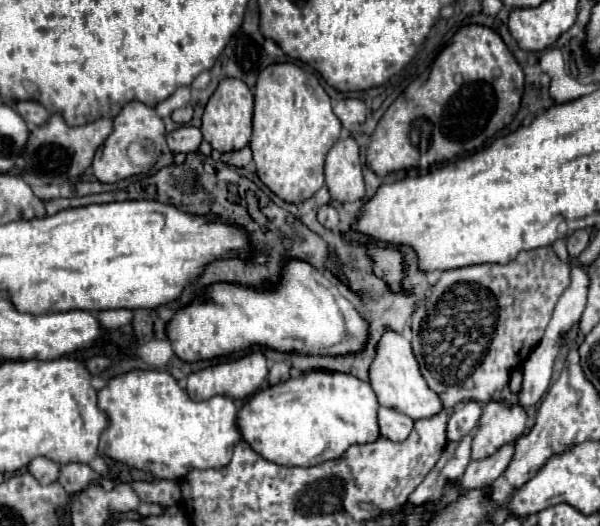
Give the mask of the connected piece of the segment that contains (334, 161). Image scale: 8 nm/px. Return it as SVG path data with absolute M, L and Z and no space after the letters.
M349 136L337 140L325 160L325 180L333 200L359 202L365 196L365 182L359 160L359 146Z

